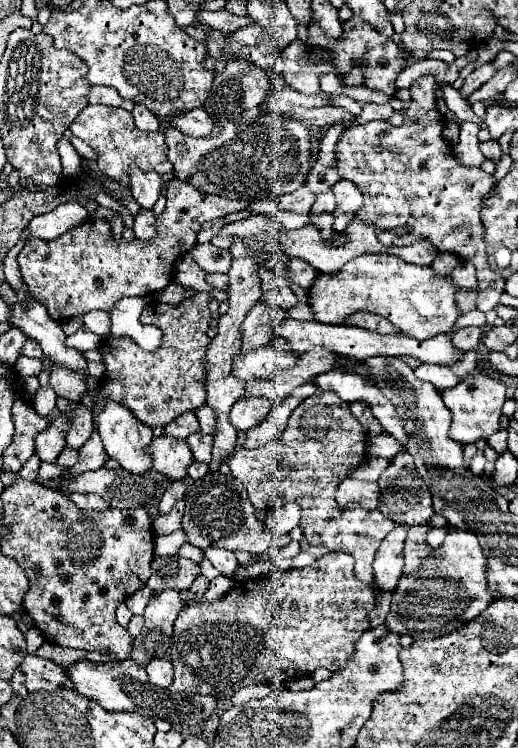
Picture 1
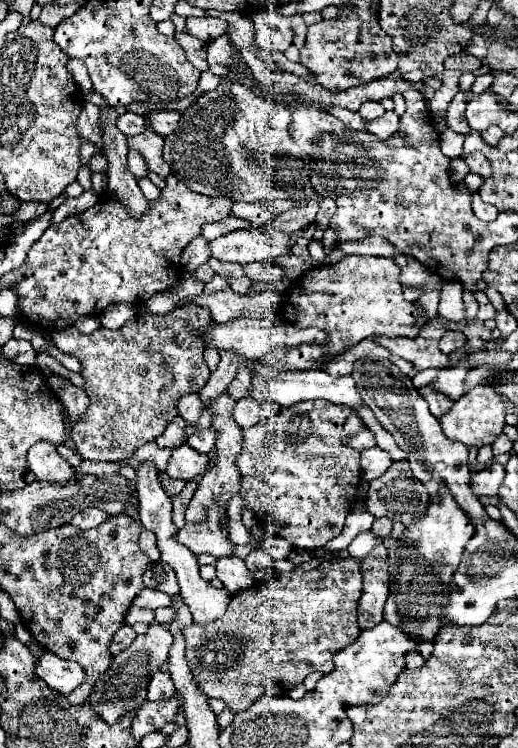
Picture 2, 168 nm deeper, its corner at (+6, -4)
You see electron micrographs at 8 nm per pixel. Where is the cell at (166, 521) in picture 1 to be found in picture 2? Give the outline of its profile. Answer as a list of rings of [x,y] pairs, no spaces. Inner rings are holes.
[[[187,481],[185,489],[177,497],[173,497],[173,523],[177,527],[185,525],[185,509],[187,509],[187,505],[189,505],[195,489],[197,489],[197,483],[195,481]]]

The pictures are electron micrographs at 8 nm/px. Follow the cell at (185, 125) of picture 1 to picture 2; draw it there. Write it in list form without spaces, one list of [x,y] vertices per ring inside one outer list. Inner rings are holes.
[[[153,111],[149,115],[149,123],[155,129],[155,133],[159,133],[161,137],[167,137],[169,133],[175,131],[175,127],[179,125],[181,113],[179,111]]]

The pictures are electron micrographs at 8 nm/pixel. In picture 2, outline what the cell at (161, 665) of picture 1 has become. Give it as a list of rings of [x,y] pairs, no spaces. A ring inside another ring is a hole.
[[[157,671],[147,687],[147,699],[149,701],[159,701],[165,697],[171,697],[175,693],[175,685],[171,681],[171,675],[165,671]]]

